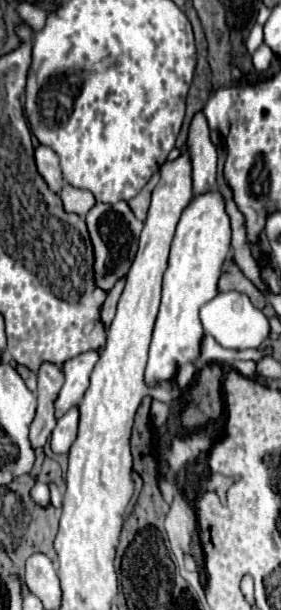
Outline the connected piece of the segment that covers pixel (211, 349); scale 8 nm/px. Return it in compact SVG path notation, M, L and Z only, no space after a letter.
M205 335L203 345L201 345L201 361L203 363L213 363L213 361L215 363L229 363L231 353L237 353L237 351L225 349L219 343L215 343L215 339L211 335Z

